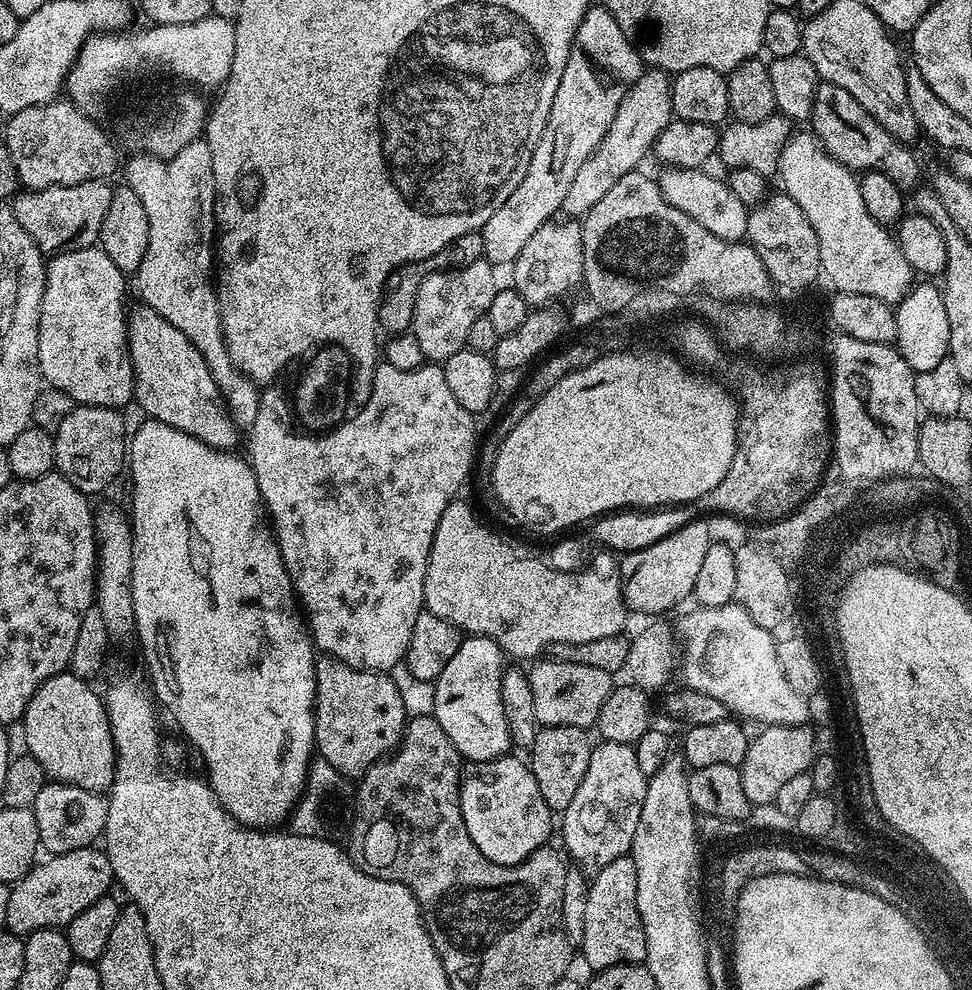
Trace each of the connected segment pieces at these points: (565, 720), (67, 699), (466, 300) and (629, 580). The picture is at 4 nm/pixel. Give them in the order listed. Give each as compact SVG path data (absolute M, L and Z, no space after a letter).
M555 658L537 659L531 667L527 669L527 674L530 690L534 693L534 714L537 725L549 728L574 726L585 730L595 725L602 710L602 702L606 702L606 698L612 693L613 673L594 670L594 666L582 666L578 662L562 662Z
M68 670L58 673L34 694L22 717L22 727L26 734L27 755L39 762L45 777L58 784L69 784L100 794L111 789L112 779L116 777L116 747L112 741L112 727L108 721L105 701L90 685L92 684L73 676Z
M487 262L468 264L461 272L456 272L441 288L432 288L424 284L416 296L416 309L410 312L410 332L416 337L418 346L422 346L422 354L429 361L443 362L451 358L468 343L470 326L485 315L494 302L494 294L498 290L493 265Z
M697 518L674 530L674 534L654 542L654 546L629 552L619 561L622 598L625 606L633 613L645 612L648 616L656 616L659 612L670 611L675 604L692 596L694 581L698 579L706 550L714 542L711 530L702 520Z

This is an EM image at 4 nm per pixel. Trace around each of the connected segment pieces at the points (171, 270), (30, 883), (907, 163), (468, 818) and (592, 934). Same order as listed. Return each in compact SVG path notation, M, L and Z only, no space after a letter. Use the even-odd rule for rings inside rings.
M201 138L190 142L178 154L168 160L143 158L132 160L128 164L127 187L142 198L142 210L148 215L148 241L146 254L138 269L140 288L144 291L147 307L152 308L170 326L182 330L186 338L197 346L204 346L208 336L220 336L220 306L216 302L214 284L214 252L211 247L204 245L204 236L200 233L200 219L204 216L204 203L213 199L212 190L212 151L208 149L207 139Z
M96 846L79 848L65 856L52 856L45 864L37 863L22 879L11 885L8 901L2 910L3 923L9 932L27 934L43 928L63 929L86 906L105 899L114 877L108 853Z
M827 82L816 85L816 97L812 103L810 128L820 145L831 154L839 164L845 164L849 170L857 173L881 172L886 174L908 194L917 187L920 176L920 164L907 143L895 140L873 116L847 92L842 86Z
M505 754L499 760L485 760L477 763L472 773L463 777L460 785L460 805L462 806L462 818L466 822L466 830L490 858L490 862L495 864L521 864L524 860L530 858L539 848L545 847L549 843L548 835L552 832L552 819L554 813L552 809L546 806L542 794L538 790L538 782L534 778L531 767L520 760L515 760L512 754Z
M629 855L614 858L609 864L601 864L595 869L593 878L588 884L586 896L586 914L582 926L582 942L578 946L578 952L584 955L584 960L592 970L603 970L619 964L638 964L644 962L646 954L646 934L643 933L642 922L638 914L638 904L635 902L637 885L635 882L634 862Z

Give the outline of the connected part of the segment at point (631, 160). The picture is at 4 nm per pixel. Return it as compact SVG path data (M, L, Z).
M661 70L641 71L638 82L634 82L622 98L614 114L614 122L610 122L610 130L606 130L596 152L586 158L586 162L582 162L574 182L570 182L570 190L566 190L564 199L563 215L568 218L582 218L591 208L598 206L600 199L612 189L618 178L641 167L644 155L653 151L658 134L662 134L662 130L672 119L669 73Z

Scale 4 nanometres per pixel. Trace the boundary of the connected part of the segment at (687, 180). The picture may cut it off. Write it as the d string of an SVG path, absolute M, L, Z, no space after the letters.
M668 166L663 169L664 173L658 176L660 193L682 214L694 218L698 226L706 226L710 234L714 234L723 240L743 241L748 234L748 213L749 205L744 204L734 194L731 183L719 180L716 176L711 176L708 170L699 168L677 168Z

